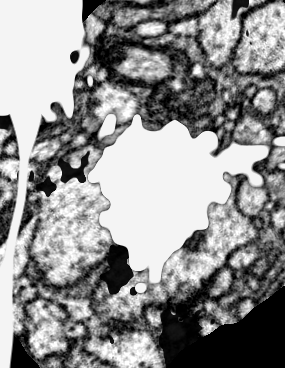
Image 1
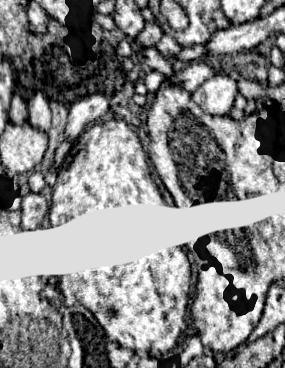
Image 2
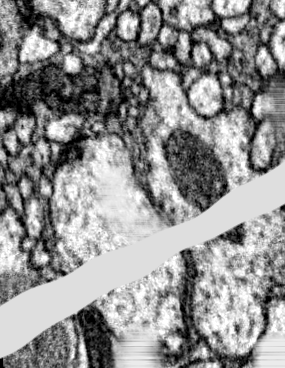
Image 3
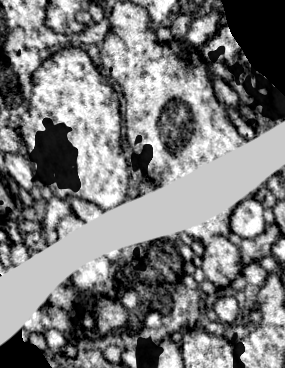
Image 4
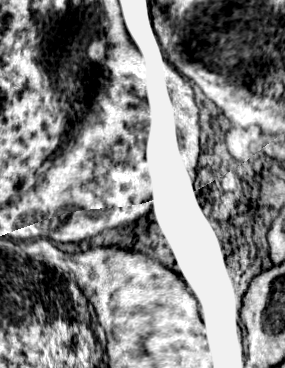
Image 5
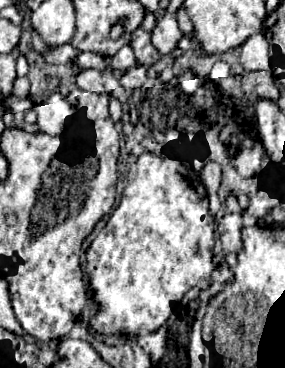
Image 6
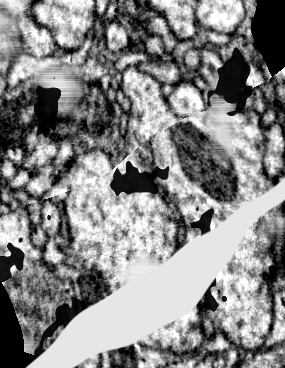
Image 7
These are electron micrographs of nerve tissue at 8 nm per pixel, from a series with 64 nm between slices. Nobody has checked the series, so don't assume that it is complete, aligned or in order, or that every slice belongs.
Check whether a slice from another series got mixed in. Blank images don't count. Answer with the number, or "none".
5

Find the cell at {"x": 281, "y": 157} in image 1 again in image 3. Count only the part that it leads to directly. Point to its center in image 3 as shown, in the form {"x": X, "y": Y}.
{"x": 168, "y": 36}

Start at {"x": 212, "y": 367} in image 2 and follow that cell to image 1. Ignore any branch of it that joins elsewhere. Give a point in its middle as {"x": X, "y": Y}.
{"x": 50, "y": 331}

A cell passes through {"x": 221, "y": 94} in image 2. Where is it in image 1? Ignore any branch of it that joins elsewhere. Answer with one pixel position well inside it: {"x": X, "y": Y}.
{"x": 250, "y": 197}

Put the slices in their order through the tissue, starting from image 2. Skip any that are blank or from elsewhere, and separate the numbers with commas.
2, 6, 3, 7, 4, 1

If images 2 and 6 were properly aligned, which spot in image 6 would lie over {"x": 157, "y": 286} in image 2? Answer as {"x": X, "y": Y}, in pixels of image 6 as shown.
{"x": 116, "y": 269}

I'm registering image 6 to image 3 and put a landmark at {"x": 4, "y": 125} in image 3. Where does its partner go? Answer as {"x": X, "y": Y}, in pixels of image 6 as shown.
{"x": 253, "y": 154}

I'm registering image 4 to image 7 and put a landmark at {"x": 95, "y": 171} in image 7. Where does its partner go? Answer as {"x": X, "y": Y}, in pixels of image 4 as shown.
{"x": 113, "y": 184}

